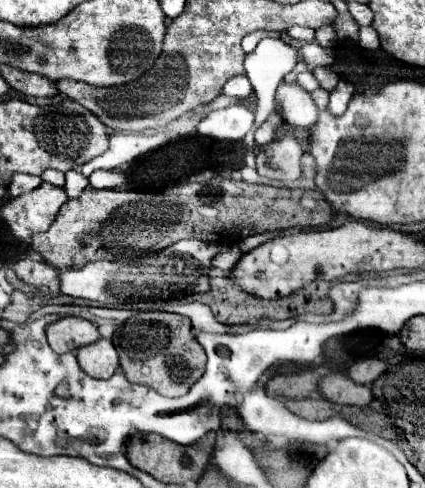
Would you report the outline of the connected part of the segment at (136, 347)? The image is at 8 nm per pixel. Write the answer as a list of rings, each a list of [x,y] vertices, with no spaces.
[[[138,312],[114,332],[120,366],[132,384],[148,386],[162,396],[184,396],[204,374],[206,352],[192,336],[190,318],[170,312]]]

